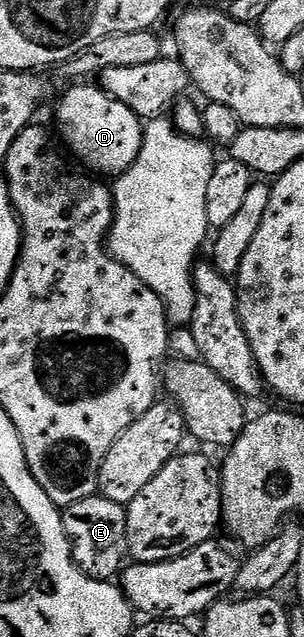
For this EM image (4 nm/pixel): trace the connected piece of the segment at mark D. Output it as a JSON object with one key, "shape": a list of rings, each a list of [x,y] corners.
{"shape":[[[99,85],[69,86],[72,87],[61,96],[60,103],[56,106],[56,126],[64,137],[63,145],[70,151],[71,157],[93,175],[125,174],[134,164],[134,160],[138,160],[138,152],[144,143],[141,118],[130,108],[126,108],[126,104],[114,100],[106,91],[101,90]]]}

